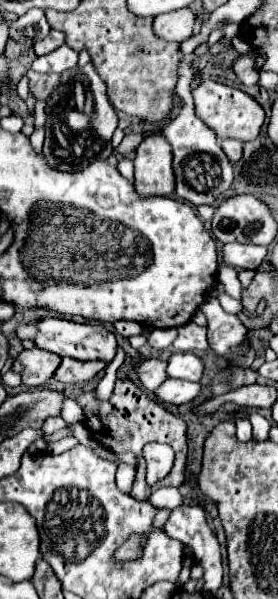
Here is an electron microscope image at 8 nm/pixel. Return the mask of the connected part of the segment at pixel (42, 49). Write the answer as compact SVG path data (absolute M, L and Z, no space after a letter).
M51 29L49 35L47 35L43 41L39 41L39 43L33 45L33 49L35 49L37 55L47 55L47 53L55 51L57 47L61 47L63 43L65 43L65 35L59 33L59 31L53 31L53 29Z

